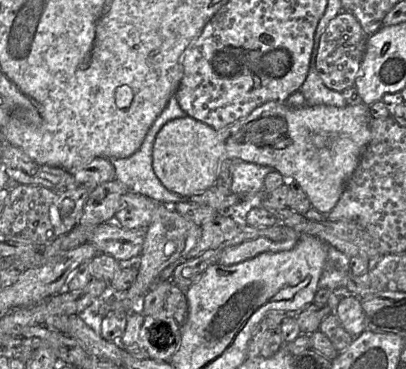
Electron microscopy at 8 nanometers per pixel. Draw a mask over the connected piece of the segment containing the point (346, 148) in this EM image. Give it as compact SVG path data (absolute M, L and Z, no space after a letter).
M270 101L255 108L246 117L220 130L185 116L167 122L158 132L153 146L153 171L169 191L189 198L216 187L218 172L225 160L245 161L271 167L282 177L289 177L297 182L307 195L311 206L326 216L339 201L371 139L369 126L371 118L369 107L363 103L344 107L329 105L290 107L284 102L277 101Z

